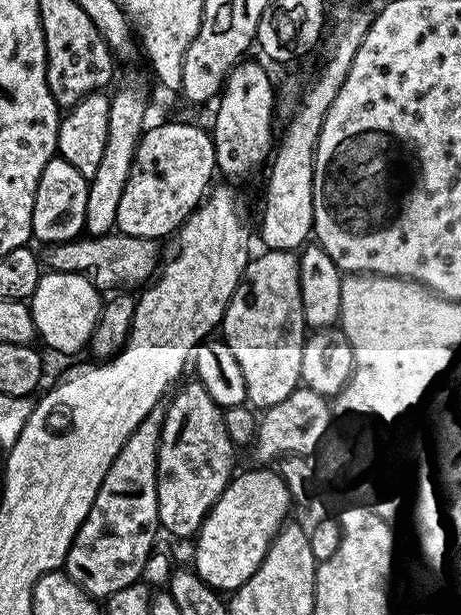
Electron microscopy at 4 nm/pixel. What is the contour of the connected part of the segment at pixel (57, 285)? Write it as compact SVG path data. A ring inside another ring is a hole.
M49 270L42 273L29 305L34 331L40 340L61 354L73 354L88 345L100 318L103 296L85 275Z

